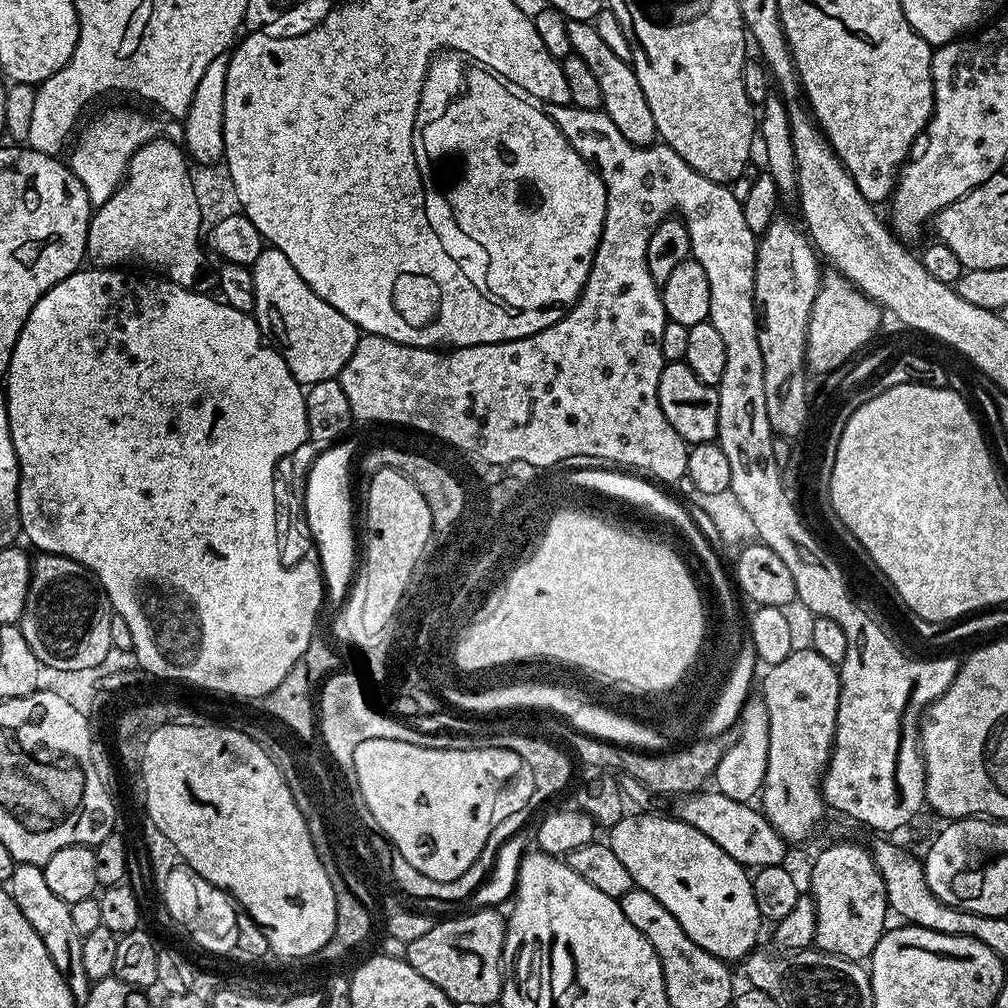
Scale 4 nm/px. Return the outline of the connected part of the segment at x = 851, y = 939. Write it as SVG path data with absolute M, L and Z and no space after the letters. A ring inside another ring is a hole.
M848 840L822 849L812 864L810 895L816 907L815 947L831 956L867 961L883 938L890 917L886 886L871 851Z

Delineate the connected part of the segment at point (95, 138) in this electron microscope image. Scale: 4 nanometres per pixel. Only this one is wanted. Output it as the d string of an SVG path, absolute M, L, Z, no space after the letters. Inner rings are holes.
M112 108L102 113L81 134L70 159L72 173L84 187L89 202L94 206L105 204L123 180L130 158L148 140L157 139L160 135L159 122L140 112L131 112L128 108Z

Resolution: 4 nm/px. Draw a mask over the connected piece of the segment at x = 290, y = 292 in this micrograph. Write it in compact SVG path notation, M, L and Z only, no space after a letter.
M265 246L250 267L254 278L256 323L260 331L278 345L284 361L290 366L290 374L294 374L301 386L337 379L358 346L360 329L304 281L302 274L290 266L290 258L286 258L282 250Z

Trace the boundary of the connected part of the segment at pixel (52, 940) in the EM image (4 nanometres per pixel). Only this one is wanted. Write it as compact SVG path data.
M17 864L14 874L6 881L8 893L14 898L18 910L26 914L26 922L38 930L38 938L42 938L42 946L46 946L46 954L58 966L58 974L64 976L64 981L70 986L70 994L77 1002L82 1002L88 996L90 981L86 974L86 968L82 966L81 936L74 931L74 921L70 919L68 903L46 882L46 874L39 864Z

